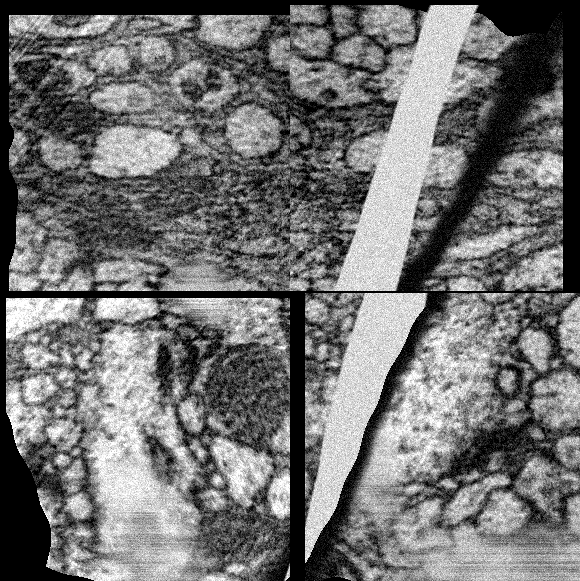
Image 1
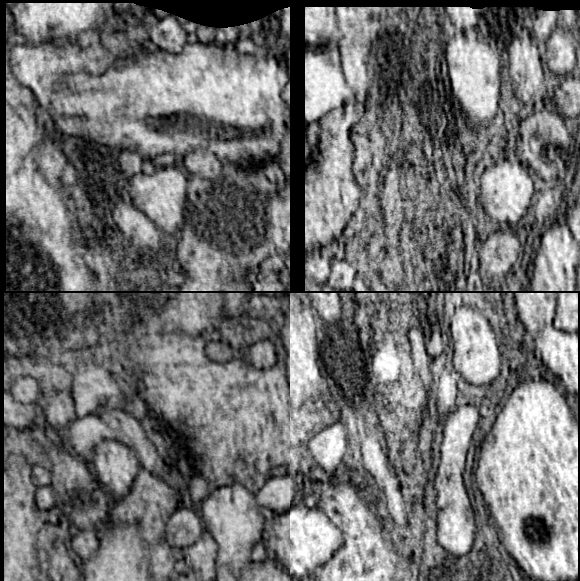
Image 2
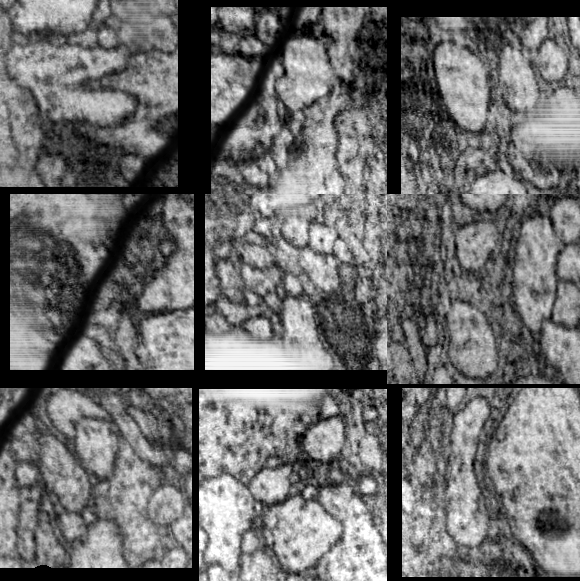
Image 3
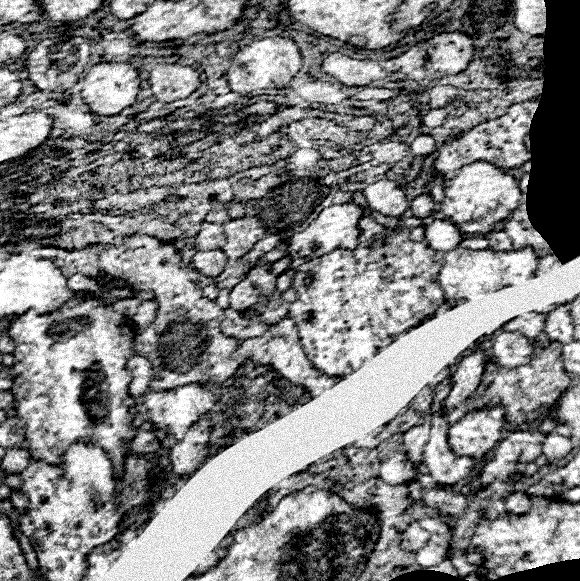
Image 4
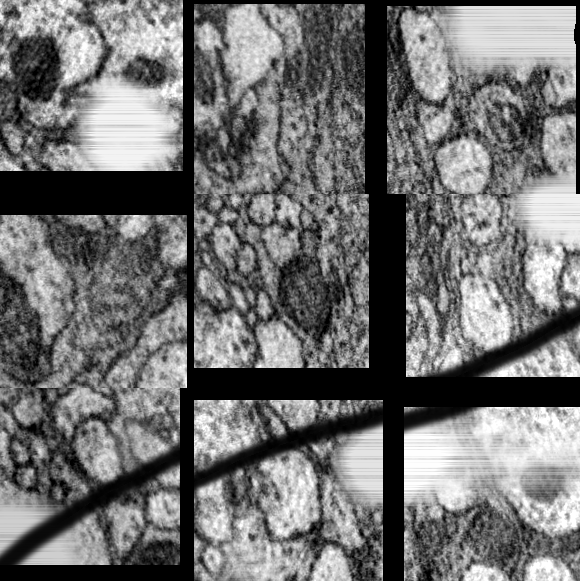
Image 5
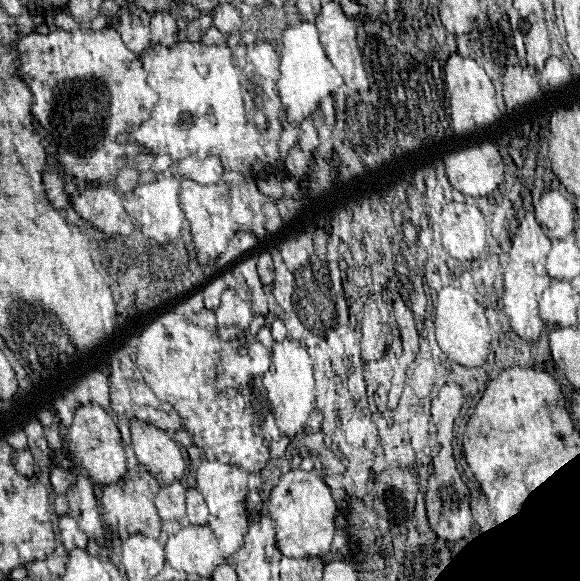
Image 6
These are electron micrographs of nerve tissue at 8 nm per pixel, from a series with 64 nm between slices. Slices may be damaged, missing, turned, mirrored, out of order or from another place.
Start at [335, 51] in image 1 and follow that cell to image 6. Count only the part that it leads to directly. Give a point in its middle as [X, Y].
[558, 306]

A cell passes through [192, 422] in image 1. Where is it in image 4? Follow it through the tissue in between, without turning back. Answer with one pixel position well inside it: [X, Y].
[142, 372]

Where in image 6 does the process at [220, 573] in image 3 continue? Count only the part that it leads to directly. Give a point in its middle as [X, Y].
[225, 578]

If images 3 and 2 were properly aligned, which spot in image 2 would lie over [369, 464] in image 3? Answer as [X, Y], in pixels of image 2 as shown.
[370, 471]

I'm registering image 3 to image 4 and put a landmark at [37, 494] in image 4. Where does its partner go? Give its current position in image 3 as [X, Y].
[102, 51]

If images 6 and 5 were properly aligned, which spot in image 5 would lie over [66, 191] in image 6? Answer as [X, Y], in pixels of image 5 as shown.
[24, 142]

